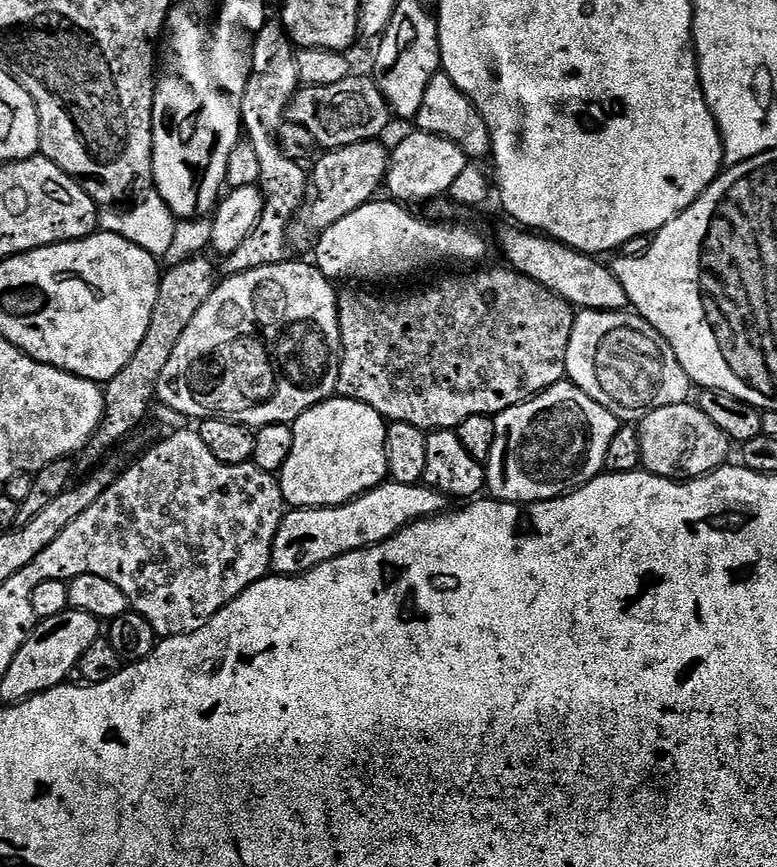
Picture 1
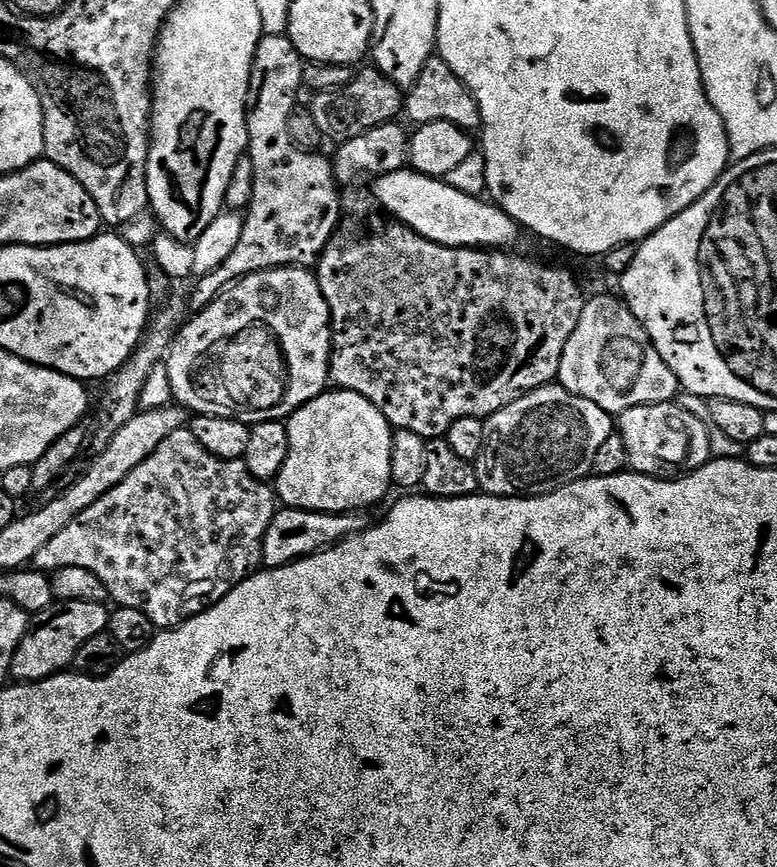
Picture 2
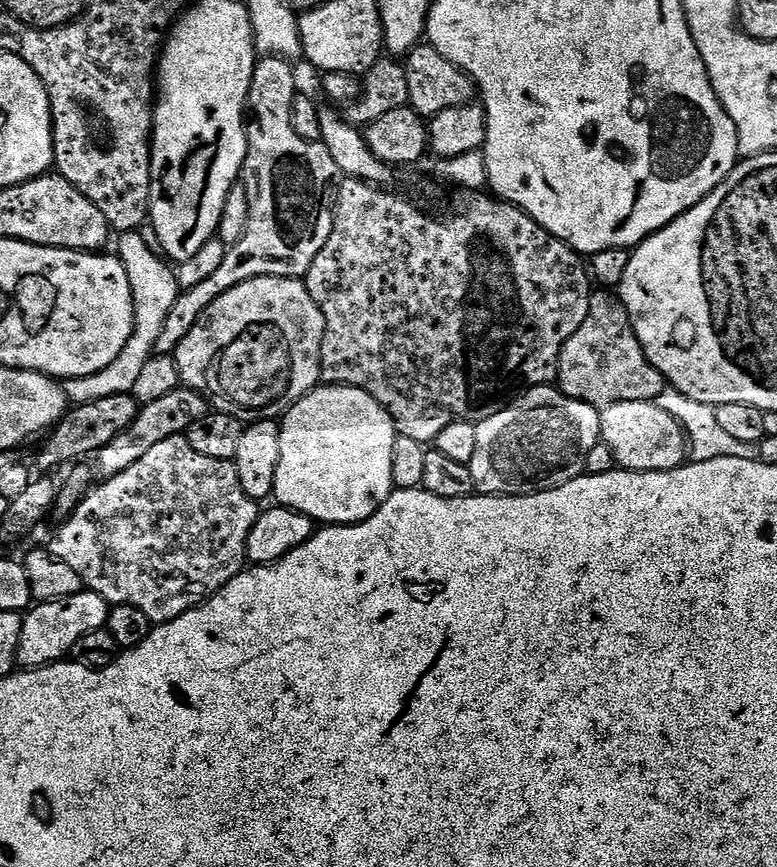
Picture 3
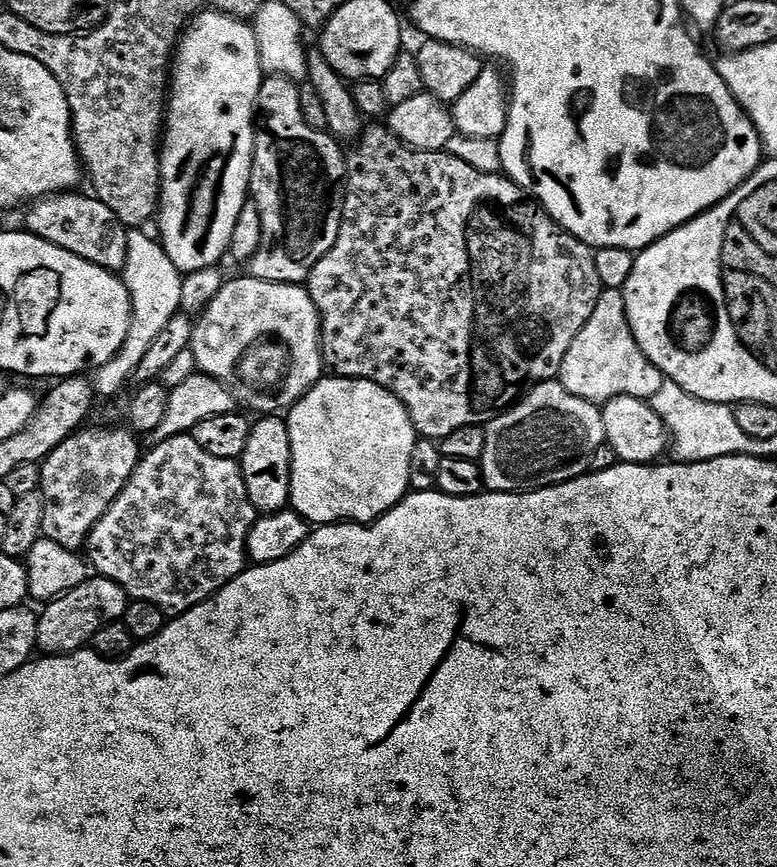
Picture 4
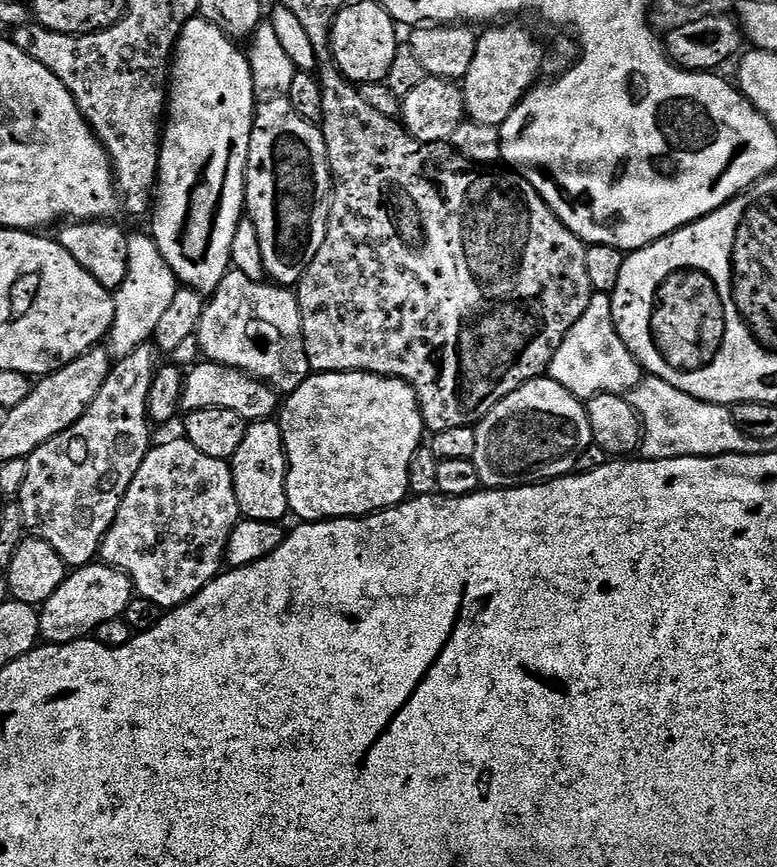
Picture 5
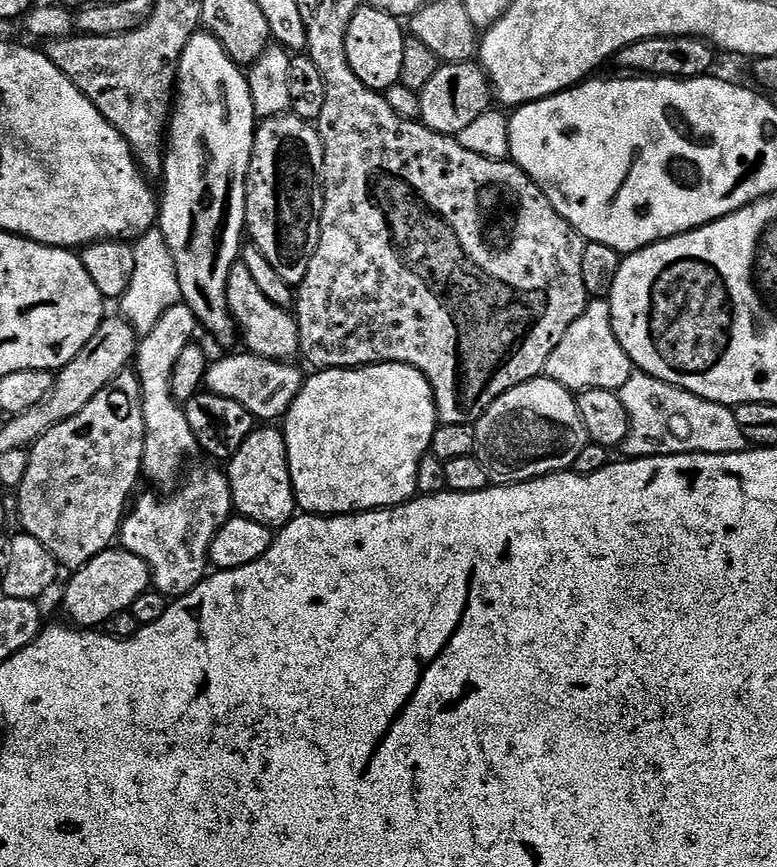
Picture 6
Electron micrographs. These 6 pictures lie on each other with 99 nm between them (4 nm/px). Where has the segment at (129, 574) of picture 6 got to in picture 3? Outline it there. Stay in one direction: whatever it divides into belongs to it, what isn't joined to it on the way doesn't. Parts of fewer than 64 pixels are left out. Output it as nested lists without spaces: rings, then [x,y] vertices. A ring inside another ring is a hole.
[[[85,590],[61,600],[49,600],[35,605],[23,617],[24,629],[20,639],[19,663],[25,669],[41,668],[63,661],[73,651],[77,642],[91,632],[101,631],[108,623],[110,605],[98,593]]]

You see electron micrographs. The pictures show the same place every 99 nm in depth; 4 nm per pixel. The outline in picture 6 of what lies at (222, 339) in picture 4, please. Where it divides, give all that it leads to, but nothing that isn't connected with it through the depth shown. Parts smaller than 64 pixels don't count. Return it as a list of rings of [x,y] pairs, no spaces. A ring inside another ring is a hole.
[[[243,262],[233,263],[228,275],[228,311],[238,329],[238,336],[244,339],[243,347],[262,358],[282,360],[293,359],[300,350],[300,335],[296,325],[296,317],[288,308],[279,308],[258,290],[254,278],[250,278],[250,270],[246,270]]]

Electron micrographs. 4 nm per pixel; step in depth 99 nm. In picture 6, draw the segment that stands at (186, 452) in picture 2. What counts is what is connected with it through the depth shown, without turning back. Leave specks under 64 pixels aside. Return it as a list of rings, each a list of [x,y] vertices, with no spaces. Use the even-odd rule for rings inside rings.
[[[190,468],[183,473],[177,492],[169,496],[137,495],[120,523],[119,547],[146,564],[151,587],[165,598],[184,596],[205,579],[210,568],[208,546],[234,512],[227,475],[216,468]]]

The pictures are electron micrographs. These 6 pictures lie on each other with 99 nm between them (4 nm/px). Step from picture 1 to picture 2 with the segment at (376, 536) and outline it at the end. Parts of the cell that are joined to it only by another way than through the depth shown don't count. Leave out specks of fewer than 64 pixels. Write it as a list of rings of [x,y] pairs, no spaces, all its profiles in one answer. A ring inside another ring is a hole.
[[[281,507],[275,513],[270,526],[264,531],[264,568],[281,568],[301,560],[304,556],[313,556],[323,548],[330,548],[339,540],[353,536],[356,532],[364,531],[366,521],[360,514],[337,514],[335,512],[307,512],[305,508]]]

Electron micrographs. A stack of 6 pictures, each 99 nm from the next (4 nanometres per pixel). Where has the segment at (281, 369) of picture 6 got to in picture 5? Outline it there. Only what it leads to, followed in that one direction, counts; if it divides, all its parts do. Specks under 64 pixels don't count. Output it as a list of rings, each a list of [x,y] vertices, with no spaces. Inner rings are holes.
[[[203,362],[184,378],[184,393],[180,399],[181,409],[185,413],[194,410],[217,408],[218,410],[234,410],[243,420],[267,420],[277,415],[282,400],[276,389],[271,388],[263,380],[258,380],[248,372],[231,368],[225,364]]]

